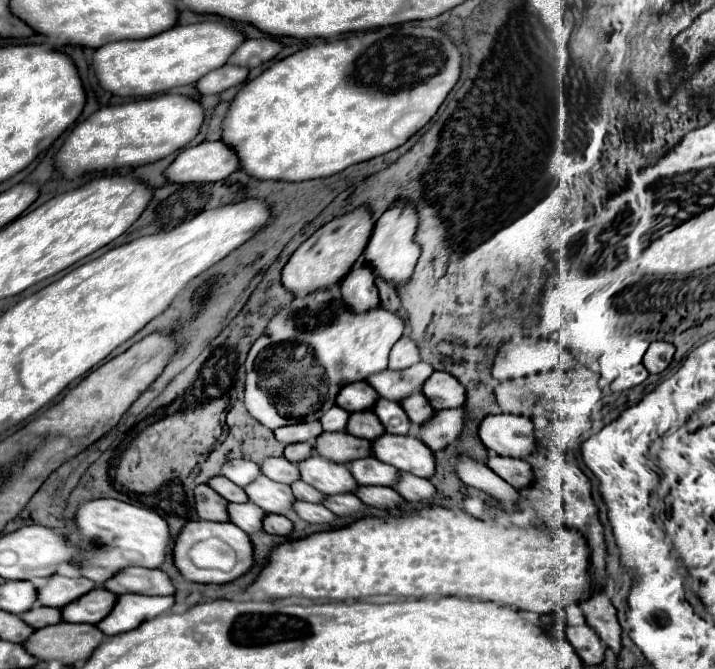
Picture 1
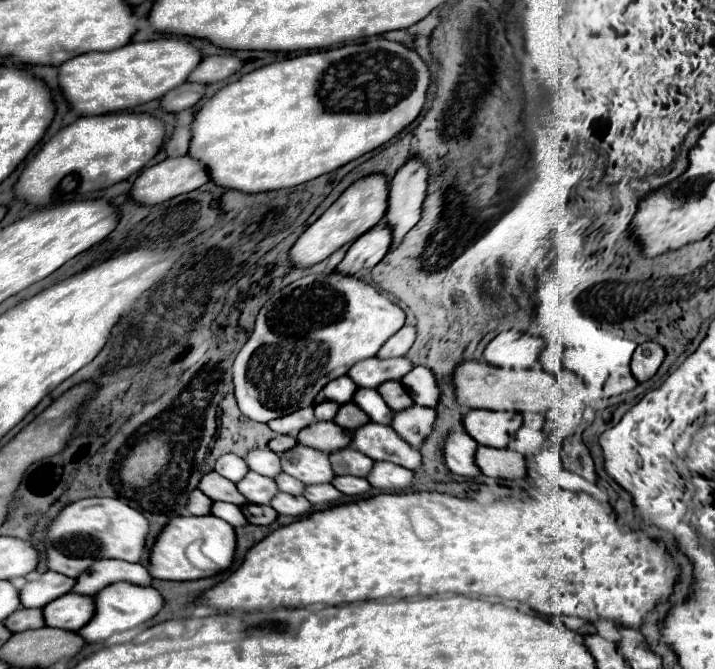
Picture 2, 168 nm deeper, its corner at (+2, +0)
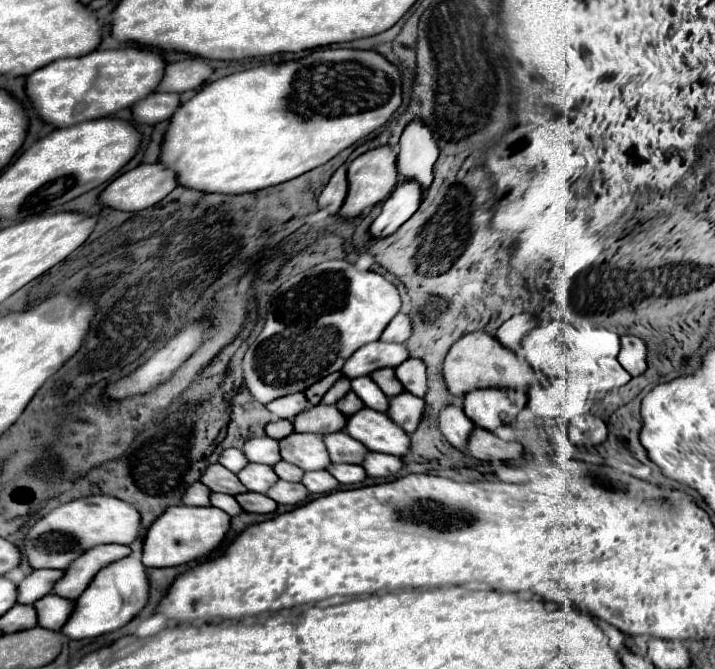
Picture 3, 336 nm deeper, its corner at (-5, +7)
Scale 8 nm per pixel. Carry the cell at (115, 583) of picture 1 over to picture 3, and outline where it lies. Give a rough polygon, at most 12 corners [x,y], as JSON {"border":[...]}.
{"border":[[97,546],[79,556],[53,592],[77,600],[99,570],[129,546]]}

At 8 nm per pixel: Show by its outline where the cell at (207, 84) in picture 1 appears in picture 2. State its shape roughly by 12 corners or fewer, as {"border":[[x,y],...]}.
{"border":[[184,83],[160,99],[160,109],[178,113],[194,107],[204,85]]}

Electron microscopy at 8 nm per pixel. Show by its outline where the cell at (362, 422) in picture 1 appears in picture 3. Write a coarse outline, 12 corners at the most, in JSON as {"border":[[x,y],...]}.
{"border":[[355,392],[339,400],[337,408],[349,418],[363,408]]}

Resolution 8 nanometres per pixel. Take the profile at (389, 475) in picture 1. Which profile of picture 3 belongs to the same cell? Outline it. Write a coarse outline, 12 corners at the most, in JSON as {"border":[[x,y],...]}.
{"border":[[347,432],[323,440],[333,464],[361,464],[367,448]]}

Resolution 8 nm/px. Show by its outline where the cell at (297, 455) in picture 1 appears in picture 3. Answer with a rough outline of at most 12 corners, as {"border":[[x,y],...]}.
{"border":[[277,420],[265,426],[269,438],[281,440],[293,432],[289,420]]}

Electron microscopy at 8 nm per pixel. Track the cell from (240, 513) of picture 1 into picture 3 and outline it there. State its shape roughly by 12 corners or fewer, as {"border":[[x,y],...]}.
{"border":[[211,494],[211,506],[229,516],[243,512],[235,496]]}

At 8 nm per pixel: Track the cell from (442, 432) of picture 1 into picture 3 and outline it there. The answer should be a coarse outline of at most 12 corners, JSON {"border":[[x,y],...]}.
{"border":[[403,392],[393,402],[393,422],[407,434],[423,418],[425,400]]}

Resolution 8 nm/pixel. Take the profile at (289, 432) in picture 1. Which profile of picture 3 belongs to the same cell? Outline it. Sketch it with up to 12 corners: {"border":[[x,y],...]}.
{"border":[[291,394],[267,404],[275,418],[293,422],[309,408],[305,394]]}

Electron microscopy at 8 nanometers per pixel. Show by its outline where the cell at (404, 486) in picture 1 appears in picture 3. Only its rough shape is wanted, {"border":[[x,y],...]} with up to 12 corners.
{"border":[[367,452],[361,464],[371,478],[387,478],[403,468],[399,456]]}

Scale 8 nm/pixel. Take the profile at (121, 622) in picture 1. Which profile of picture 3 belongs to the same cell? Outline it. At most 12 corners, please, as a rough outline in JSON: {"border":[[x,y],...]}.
{"border":[[139,558],[107,566],[61,630],[95,638],[129,624],[149,602]]}

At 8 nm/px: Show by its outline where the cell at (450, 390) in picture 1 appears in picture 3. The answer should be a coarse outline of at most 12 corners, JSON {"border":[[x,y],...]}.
{"border":[[409,358],[395,368],[407,392],[427,394],[423,360]]}

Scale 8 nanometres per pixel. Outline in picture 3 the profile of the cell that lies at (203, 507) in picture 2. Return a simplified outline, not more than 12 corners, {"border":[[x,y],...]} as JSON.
{"border":[[195,482],[185,490],[185,506],[209,506],[211,490]]}

